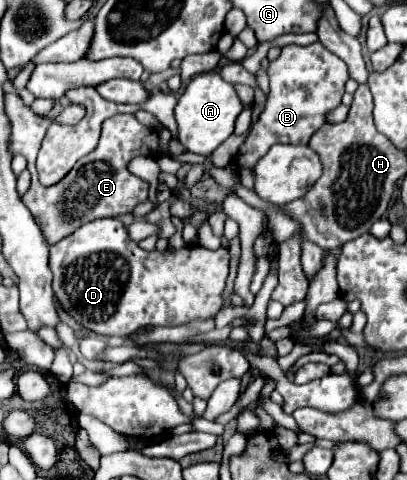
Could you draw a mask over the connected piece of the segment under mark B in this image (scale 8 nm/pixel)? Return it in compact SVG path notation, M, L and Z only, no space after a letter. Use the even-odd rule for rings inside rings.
M314 32L310 34L282 34L270 42L258 42L258 48L252 56L246 56L242 60L242 66L256 74L260 70L260 62L266 58L268 50L278 46L282 48L282 54L270 62L268 66L268 78L270 78L270 94L264 108L264 114L260 120L252 126L242 152L236 154L234 162L240 168L252 168L274 144L308 144L310 136L326 122L326 114L334 110L342 102L344 84L350 78L346 64L326 50L320 42L314 42ZM296 44L308 44L308 46L296 46Z

